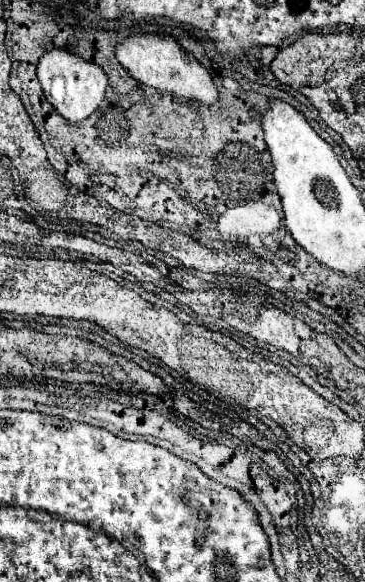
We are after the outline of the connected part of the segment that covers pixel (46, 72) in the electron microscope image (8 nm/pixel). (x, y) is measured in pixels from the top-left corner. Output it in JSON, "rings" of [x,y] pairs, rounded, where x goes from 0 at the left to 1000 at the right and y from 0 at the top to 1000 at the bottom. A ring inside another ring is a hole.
{"rings":[[[162,82],[112,96],[101,110],[101,134],[112,141],[129,175],[195,213],[216,213],[233,203],[244,203],[288,168],[288,151],[293,151],[288,124],[255,107],[233,107]]]}

